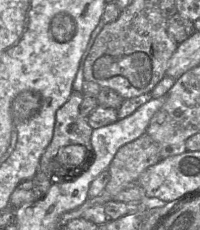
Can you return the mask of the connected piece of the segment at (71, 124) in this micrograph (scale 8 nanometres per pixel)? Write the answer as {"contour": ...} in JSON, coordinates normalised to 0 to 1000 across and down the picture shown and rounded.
{"contour":[[[370,396],[335,443],[285,483],[260,604],[200,683],[190,743],[230,757],[255,791],[295,791],[260,717],[295,652],[355,626],[415,630],[435,652],[445,722],[465,704],[470,661],[455,630],[465,557],[435,513],[400,496],[400,457],[420,409]]]}

